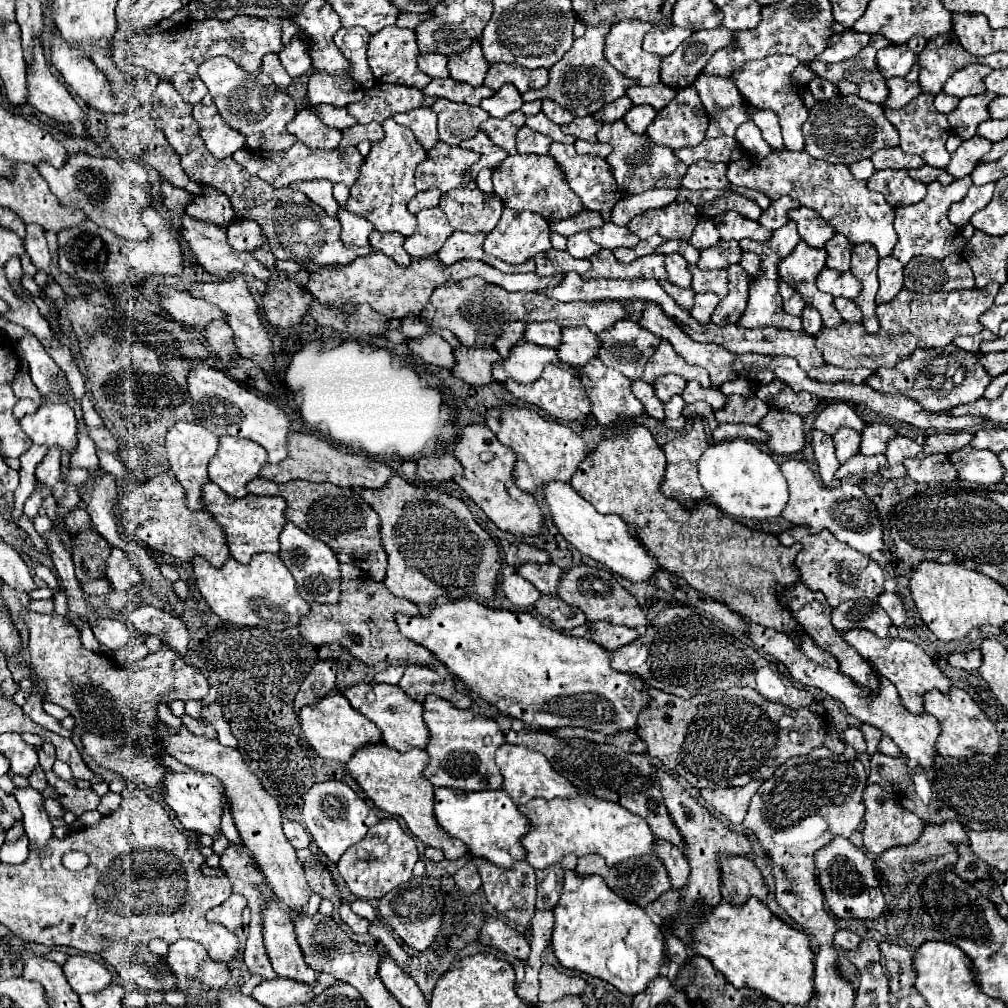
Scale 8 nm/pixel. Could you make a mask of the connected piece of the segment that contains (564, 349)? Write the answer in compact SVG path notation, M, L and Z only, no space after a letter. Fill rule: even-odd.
M584 326L564 328L558 356L566 364L582 366L582 364L590 364L590 360L594 360L598 356L600 348L602 348L602 342L588 328L584 328Z

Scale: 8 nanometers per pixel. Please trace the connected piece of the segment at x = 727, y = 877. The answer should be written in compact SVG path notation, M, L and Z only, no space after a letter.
M720 852L720 878L722 898L730 904L746 904L752 896L764 902L768 896L764 878L750 858Z

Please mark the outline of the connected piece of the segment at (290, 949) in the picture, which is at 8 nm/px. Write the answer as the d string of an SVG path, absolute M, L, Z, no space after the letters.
M274 896L264 898L262 906L264 948L272 962L272 968L282 978L292 978L316 986L316 972L306 966L302 950L296 942L294 924L290 914L278 904Z

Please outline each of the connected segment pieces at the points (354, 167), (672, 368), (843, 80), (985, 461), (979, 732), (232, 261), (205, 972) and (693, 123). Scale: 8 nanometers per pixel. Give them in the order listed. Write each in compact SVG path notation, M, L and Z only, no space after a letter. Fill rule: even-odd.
M296 142L286 152L250 152L250 148L244 146L238 152L234 152L232 158L238 164L242 164L252 176L266 180L274 188L286 188L298 180L330 180L330 182L342 182L346 186L352 186L358 180L360 164L364 162L364 158L354 146L314 152L312 148L306 148L306 144L302 142Z
M662 340L658 350L654 352L654 356L648 360L642 380L652 384L654 380L660 380L666 374L678 374L684 380L698 380L704 388L710 388L708 372L700 366L686 364L686 360L682 360L682 356L678 356L674 352L674 348L670 348L670 344L666 340Z
M872 36L870 44L850 60L838 64L822 64L820 60L814 60L814 64L808 66L816 76L836 84L842 96L854 94L862 100L884 104L888 98L888 88L876 68L876 52L886 46L890 46L890 40L884 36Z
M972 446L960 448L950 454L950 462L956 468L958 476L980 486L992 486L1002 482L1004 468L996 454L988 450L976 450Z
M950 688L948 694L942 694L938 690L932 690L924 696L924 710L932 716L936 716L942 724L942 734L936 742L936 748L942 756L950 758L972 758L976 754L988 754L996 756L1000 752L1000 734L994 726L994 722L980 710L980 706L972 700L968 692L962 688Z
M182 216L182 236L184 240L190 244L192 252L196 254L198 262L214 276L218 276L220 280L226 280L230 278L232 274L250 274L262 282L268 282L270 280L270 270L258 262L252 252L238 252L234 250L230 244L228 244L228 236L226 236L226 230L216 226L216 224L208 224L208 222L200 222L200 220L194 220L190 216Z
M194 940L170 944L166 964L178 976L178 992L192 998L204 998L206 992L222 990L230 974L228 964L210 960L206 950Z
M694 86L682 88L676 98L662 108L646 134L654 144L664 144L672 150L696 146L704 140L708 128L708 114L698 98Z

